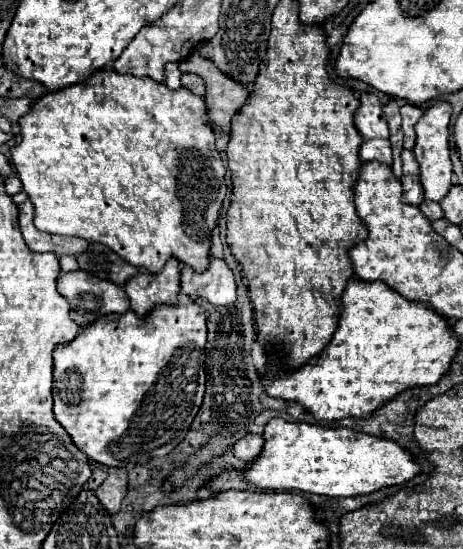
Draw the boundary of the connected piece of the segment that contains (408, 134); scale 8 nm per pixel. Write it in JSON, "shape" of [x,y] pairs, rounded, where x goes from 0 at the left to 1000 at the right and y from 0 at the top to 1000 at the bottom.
{"shape":[[[870,189],[866,193],[870,244],[875,244],[870,270],[879,270],[879,273],[892,273],[892,266],[896,266],[896,226],[909,215],[909,208],[914,208],[914,200],[905,193],[892,193],[892,189]]]}

